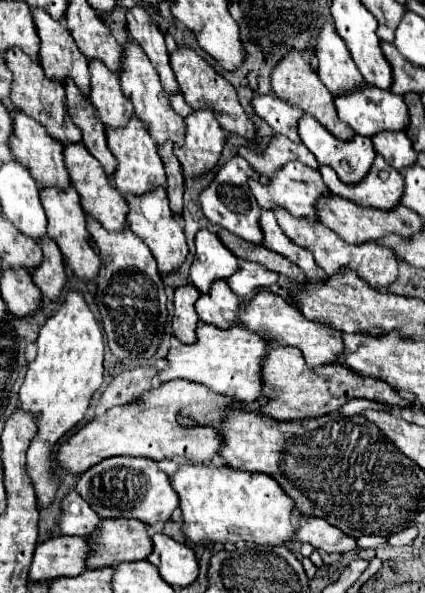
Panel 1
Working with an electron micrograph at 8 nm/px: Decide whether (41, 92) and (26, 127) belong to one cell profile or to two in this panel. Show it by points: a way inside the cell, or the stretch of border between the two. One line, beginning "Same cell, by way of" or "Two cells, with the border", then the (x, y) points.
Two cells, with the border (15, 111), (33, 118), (46, 129), (49, 137), (65, 145)

